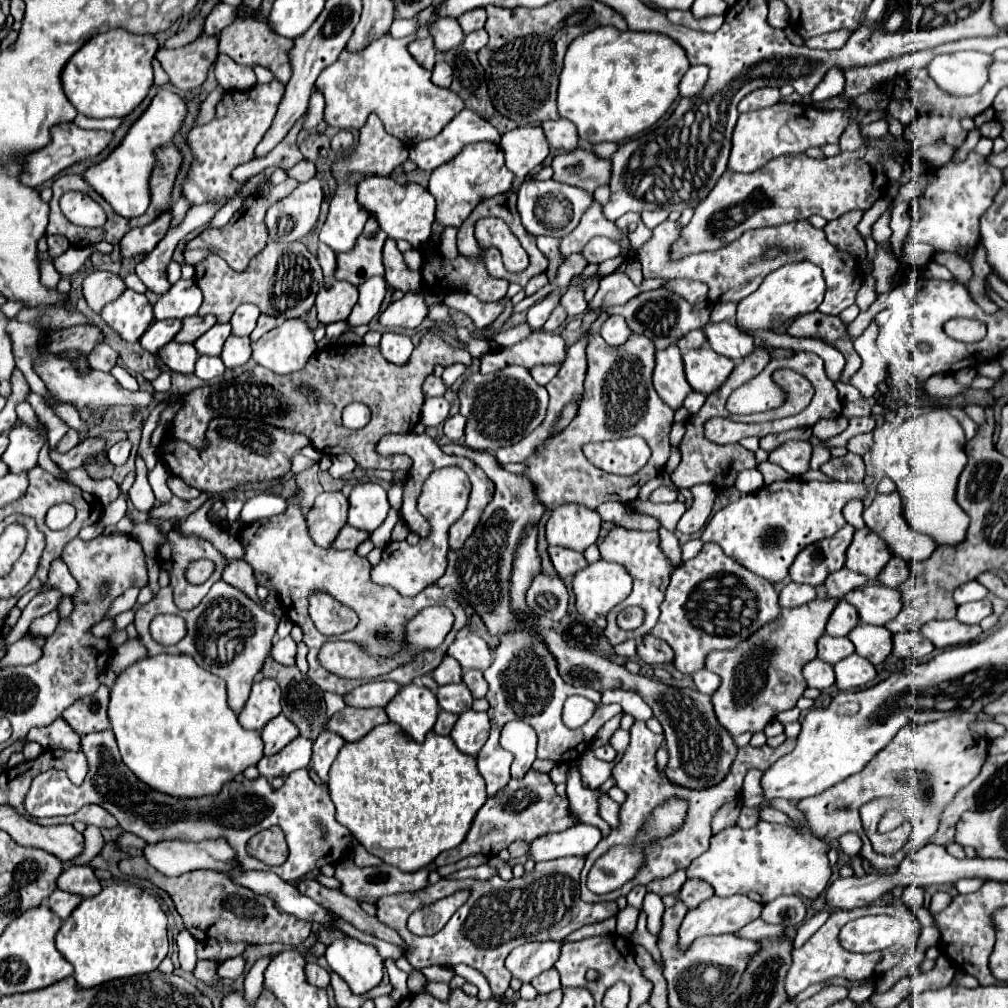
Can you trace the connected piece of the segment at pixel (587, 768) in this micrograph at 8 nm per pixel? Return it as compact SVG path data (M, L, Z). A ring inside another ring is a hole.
M587 750L585 756L581 756L581 776L583 776L583 786L585 788L597 788L611 776L613 764L605 764L601 760L593 760L593 752Z

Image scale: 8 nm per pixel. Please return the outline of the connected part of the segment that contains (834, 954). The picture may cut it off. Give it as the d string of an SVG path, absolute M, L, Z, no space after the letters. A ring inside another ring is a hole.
M879 904L879 906L867 906L867 908L857 908L857 910L833 910L829 920L801 946L793 952L793 966L789 970L785 988L787 988L787 996L793 998L799 992L803 992L807 986L829 980L829 978L847 978L847 980L867 980L867 978L875 978L887 970L891 970L899 960L901 954L895 948L887 948L881 952L869 952L869 954L855 954L855 952L847 952L845 948L841 948L839 944L839 932L841 928L853 920L853 918L861 918L865 914L889 914L895 918L907 918L907 920L915 920L913 912L905 910L905 908L895 908L891 904Z

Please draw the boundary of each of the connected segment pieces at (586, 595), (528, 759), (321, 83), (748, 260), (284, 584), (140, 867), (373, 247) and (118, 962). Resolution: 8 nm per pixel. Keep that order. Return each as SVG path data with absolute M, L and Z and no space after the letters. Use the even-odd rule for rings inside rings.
M597 560L573 576L575 606L587 620L607 616L613 606L629 596L629 592L631 576L615 562Z
M513 720L501 730L501 746L513 752L515 760L511 764L511 776L521 778L533 766L537 758L537 734L523 720Z
M383 34L359 52L343 50L315 82L315 90L325 96L325 124L333 128L361 128L369 114L377 114L385 132L403 142L417 144L435 138L465 104L449 88L437 88L431 82L431 72L421 68L407 52L407 44L415 38L414 34L403 38Z
M665 220L657 228L653 228L653 236L639 248L639 262L643 266L643 276L645 278L691 278L691 280L701 280L709 286L709 300L711 302L731 302L731 300L743 300L751 292L755 292L763 278L771 274L773 270L781 268L783 264L797 262L797 260L809 260L817 264L823 270L825 282L827 282L827 294L825 300L819 308L823 314L837 316L851 304L855 304L855 296L863 284L863 274L859 272L859 262L853 256L845 256L825 238L823 230L813 228L809 222L793 222L777 228L759 228L759 230L749 230L743 234L739 240L727 244L725 248L717 252L703 252L703 254L693 254L685 260L673 262L669 258L669 248L671 244L679 238L677 222ZM767 248L781 248L783 254L775 258L763 256Z
M291 496L289 500L289 508L285 514L267 518L267 520L257 520L253 524L249 524L243 532L241 532L241 544L245 548L245 562L249 562L253 566L253 570L257 572L257 582L261 586L267 588L275 588L279 592L279 600L281 600L281 608L283 612L301 626L303 630L303 642L309 648L307 654L307 662L309 662L309 672L307 676L325 692L333 692L333 694L345 694L351 692L357 682L353 680L341 680L339 676L327 674L325 668L321 668L321 664L317 664L317 652L321 648L321 644L325 642L325 636L319 634L319 630L315 628L315 624L309 620L309 612L307 612L307 598L309 598L309 590L311 588L321 588L325 592L329 592L333 598L337 598L341 604L347 604L349 608L353 608L359 616L359 624L351 630L343 634L343 640L347 642L355 642L357 646L363 646L367 650L367 654L371 656L381 656L381 658L389 658L395 656L401 648L403 648L403 636L405 636L405 624L419 614L425 606L447 606L453 616L455 616L455 624L451 628L451 632L447 634L445 642L441 644L441 648L435 650L423 650L419 652L411 662L407 662L405 666L397 666L395 670L391 670L385 678L393 680L401 686L413 682L413 678L423 676L423 674L431 674L443 660L449 644L455 640L455 634L465 626L467 616L463 612L463 608L459 606L459 602L453 596L447 596L437 584L427 586L421 594L413 596L413 598L405 598L401 596L395 588L391 586L379 586L371 580L371 564L367 558L359 556L355 550L333 550L333 548L321 548L317 544L313 544L313 540L309 538L309 530L305 524L305 518L299 510L299 498Z
M143 856L139 858L125 858L119 864L121 872L151 872L147 880L169 892L173 898L177 912L181 914L185 928L193 934L197 942L205 940L245 940L249 944L289 944L299 946L299 942L305 942L311 934L311 924L305 920L297 920L295 916L289 916L287 912L279 910L267 896L255 894L253 890L229 880L229 876L215 872L215 870L193 870L189 874L169 878L157 872Z
M371 216L365 224L363 234L357 238L355 246L349 252L337 254L337 280L347 280L353 286L359 286L369 276L383 276L383 244L387 234L379 228L377 220Z
M113 884L103 888L101 894L81 900L81 896L63 890L49 896L49 908L61 920L67 918L57 932L57 950L73 964L75 980L81 988L151 972L167 956L167 916L151 894L135 886Z

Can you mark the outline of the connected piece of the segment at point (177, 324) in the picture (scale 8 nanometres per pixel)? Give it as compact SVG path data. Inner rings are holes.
M165 320L165 322L155 322L143 336L141 336L141 346L149 350L151 354L157 354L159 348L163 348L167 342L175 338L175 334L181 330L181 320Z

